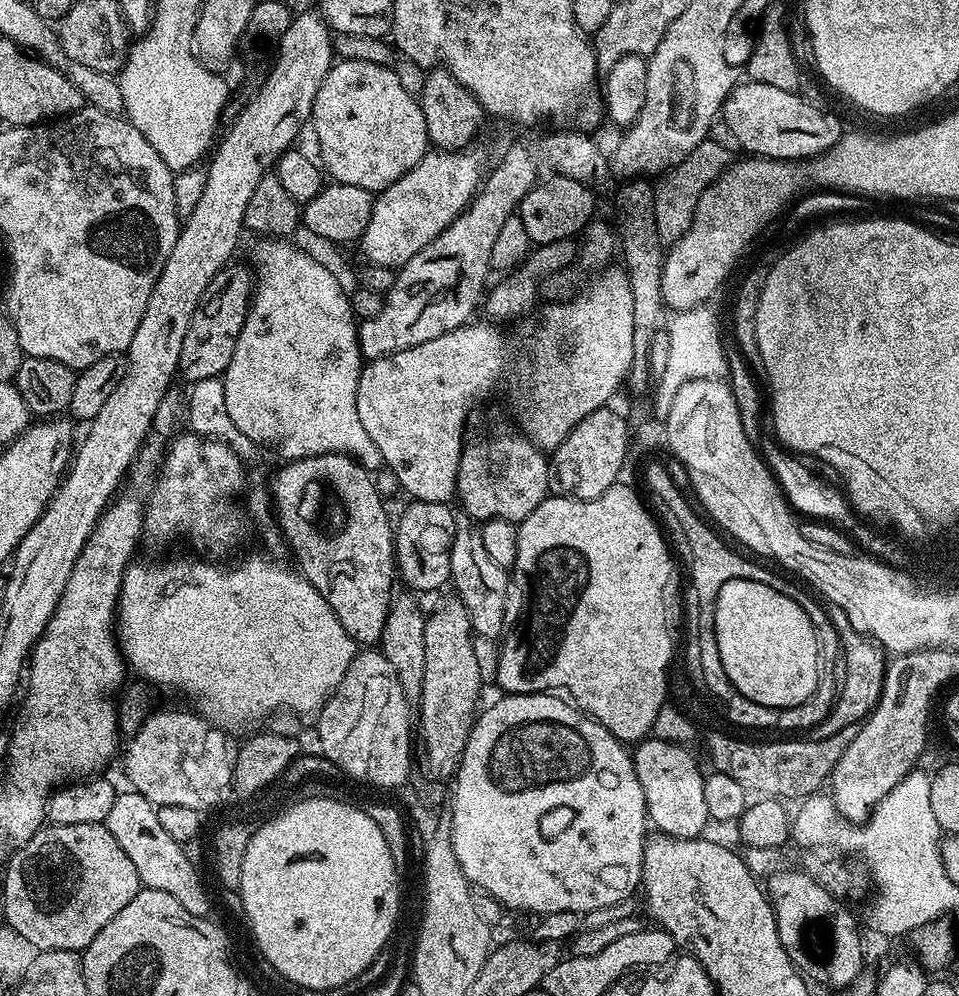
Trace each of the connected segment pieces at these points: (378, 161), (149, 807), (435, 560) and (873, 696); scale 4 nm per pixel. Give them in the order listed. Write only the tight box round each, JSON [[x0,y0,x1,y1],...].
[[310,60,430,194],[104,790,212,917],[394,500,458,594],[826,603,889,726]]

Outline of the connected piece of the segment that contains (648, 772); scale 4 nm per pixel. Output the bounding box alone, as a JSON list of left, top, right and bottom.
[632,738,710,840]

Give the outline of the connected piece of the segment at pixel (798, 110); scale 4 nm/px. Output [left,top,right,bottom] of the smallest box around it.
[722,79,840,162]

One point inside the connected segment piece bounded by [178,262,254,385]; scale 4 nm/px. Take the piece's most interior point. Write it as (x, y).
(213, 332)

